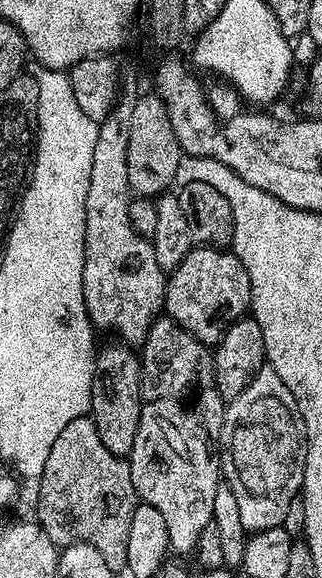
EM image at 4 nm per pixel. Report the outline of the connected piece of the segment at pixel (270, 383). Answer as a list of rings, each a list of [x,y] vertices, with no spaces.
[[[261,366],[251,384],[239,396],[228,399],[219,443],[219,470],[235,492],[246,532],[283,526],[291,498],[300,494],[305,475],[305,426],[275,368]]]

